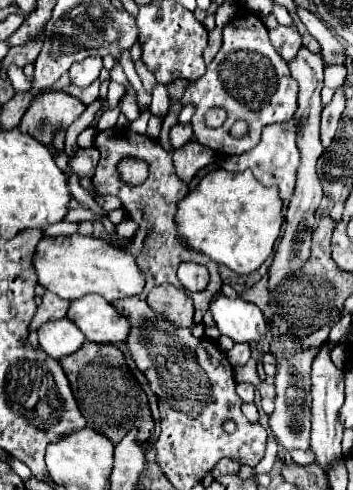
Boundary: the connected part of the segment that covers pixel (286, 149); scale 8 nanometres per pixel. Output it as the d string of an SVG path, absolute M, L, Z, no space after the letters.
M292 115L290 121L286 123L272 123L266 125L262 129L262 139L260 143L252 149L246 151L242 155L230 155L230 157L222 157L220 159L220 167L226 171L244 171L246 167L254 173L254 177L264 185L264 187L278 187L280 189L280 199L284 205L290 203L290 199L294 197L294 187L296 187L296 173L300 167L300 149L298 149L298 129L300 129L300 117Z

